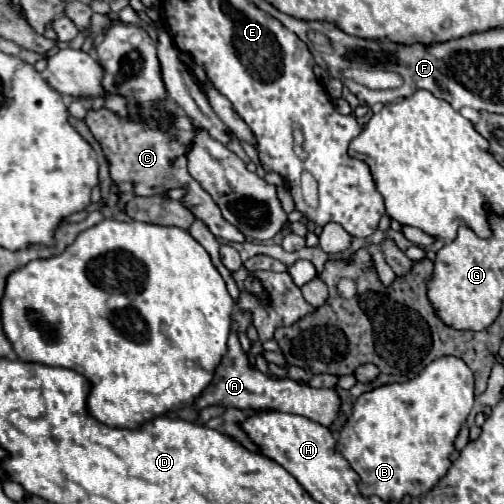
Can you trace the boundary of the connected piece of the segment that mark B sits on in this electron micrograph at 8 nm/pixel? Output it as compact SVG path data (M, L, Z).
M444 355L444 359L432 361L422 369L420 375L402 383L372 389L358 397L354 403L354 413L340 431L338 451L348 459L350 467L360 475L364 495L378 495L384 501L400 501L406 493L424 495L446 475L450 461L448 455L454 451L454 439L464 425L468 413L474 405L474 375L472 369L454 355Z

